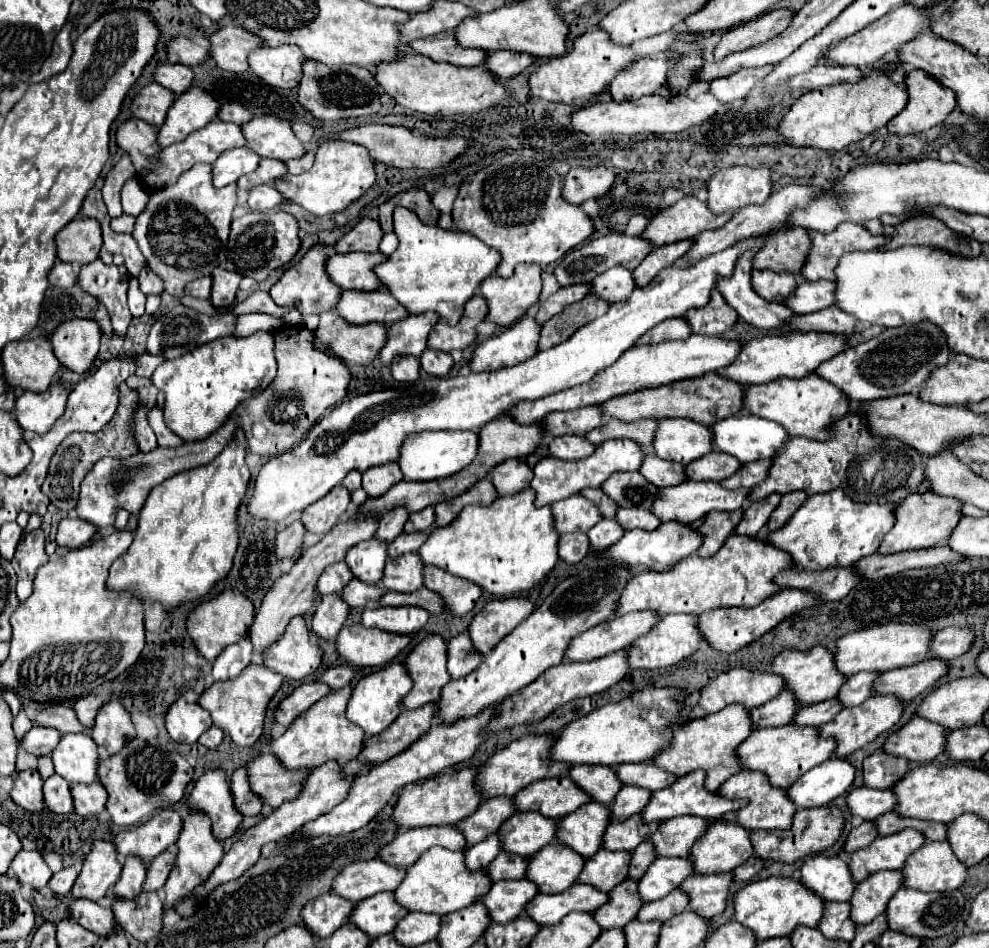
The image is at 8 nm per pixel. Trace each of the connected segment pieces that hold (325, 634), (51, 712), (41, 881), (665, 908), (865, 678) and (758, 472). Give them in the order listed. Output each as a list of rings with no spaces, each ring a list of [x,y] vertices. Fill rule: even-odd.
[[[326,594],[320,598],[320,604],[312,616],[312,632],[324,640],[336,640],[348,614],[350,606],[340,594]]]
[[[48,706],[46,710],[40,710],[38,712],[38,724],[56,728],[62,734],[86,730],[86,726],[78,720],[76,712],[70,706]]]
[[[22,850],[22,852],[18,852],[18,856],[14,858],[10,868],[14,870],[20,884],[28,884],[34,890],[46,886],[50,876],[52,876],[50,868],[46,866],[46,862],[44,862],[44,858],[42,858],[42,854],[38,850],[32,850],[32,852]]]
[[[676,888],[672,894],[660,898],[660,900],[654,900],[654,902],[646,902],[638,914],[640,920],[670,920],[672,916],[684,912],[688,908],[688,894],[680,888]]]
[[[860,672],[854,674],[852,678],[848,678],[848,682],[842,686],[838,700],[844,702],[844,706],[858,706],[864,700],[868,700],[874,692],[874,680],[880,676],[880,672]]]
[[[768,460],[768,462],[746,462],[732,478],[726,478],[720,484],[728,486],[730,490],[738,490],[738,488],[744,488],[744,486],[754,488],[756,484],[760,484],[768,478],[770,466],[772,466],[772,460]]]

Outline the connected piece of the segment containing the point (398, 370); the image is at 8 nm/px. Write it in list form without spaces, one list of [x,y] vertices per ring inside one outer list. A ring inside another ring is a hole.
[[[404,356],[404,358],[396,358],[396,362],[392,362],[392,376],[398,382],[414,382],[420,376],[420,360],[414,356]]]

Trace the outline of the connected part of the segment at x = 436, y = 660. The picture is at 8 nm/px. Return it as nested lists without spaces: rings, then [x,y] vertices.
[[[428,636],[424,642],[414,646],[404,662],[412,676],[412,690],[404,696],[402,708],[416,710],[434,702],[440,688],[448,684],[450,674],[446,670],[446,642],[442,636]]]

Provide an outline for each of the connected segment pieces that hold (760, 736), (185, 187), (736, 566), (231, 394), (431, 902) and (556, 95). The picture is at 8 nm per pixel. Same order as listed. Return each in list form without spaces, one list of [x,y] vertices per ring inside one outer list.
[[[778,726],[778,728],[762,728],[754,730],[748,740],[744,740],[738,748],[738,756],[744,768],[748,770],[760,770],[768,774],[770,782],[780,788],[790,788],[792,782],[796,782],[804,772],[812,770],[820,762],[826,762],[834,756],[836,740],[834,738],[822,738],[818,726]]]
[[[200,164],[184,172],[176,184],[156,190],[148,206],[136,218],[134,240],[138,242],[146,264],[164,278],[164,288],[174,298],[184,296],[184,286],[200,276],[210,276],[226,260],[230,218],[236,206],[236,184],[214,188],[212,166]]]
[[[732,534],[712,558],[698,558],[698,554],[692,554],[668,572],[636,572],[626,584],[614,616],[638,610],[652,610],[658,616],[670,612],[698,616],[714,608],[754,606],[780,590],[778,586],[772,586],[772,578],[780,570],[788,570],[788,554],[784,554],[784,550],[770,548],[768,542],[758,538],[740,538],[738,534]]]
[[[256,332],[248,338],[222,336],[186,356],[162,362],[152,374],[152,384],[166,394],[166,426],[184,442],[196,442],[218,430],[242,400],[268,388],[274,378],[274,338],[268,332]]]
[[[432,848],[420,856],[416,864],[412,864],[406,872],[406,878],[396,888],[396,900],[410,912],[436,912],[450,914],[460,908],[474,904],[480,896],[484,896],[492,888],[492,878],[486,870],[468,870],[464,852],[454,852],[448,848]]]
[[[592,28],[574,40],[574,46],[570,52],[566,52],[560,58],[552,58],[546,64],[540,64],[530,74],[530,90],[532,90],[532,96],[544,98],[550,102],[578,104],[584,98],[588,102],[590,98],[604,92],[620,70],[628,68],[634,62],[636,62],[636,54],[630,50],[630,46],[614,44],[604,30]]]

